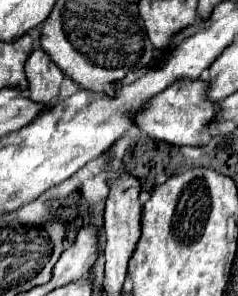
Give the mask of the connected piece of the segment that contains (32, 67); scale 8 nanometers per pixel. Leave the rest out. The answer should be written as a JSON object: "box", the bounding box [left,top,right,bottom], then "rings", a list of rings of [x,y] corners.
{"box":[25,46,63,104],"rings":[[[35,46],[25,62],[25,72],[29,80],[29,92],[33,100],[51,104],[63,82],[63,70],[47,56],[41,46]]]}

